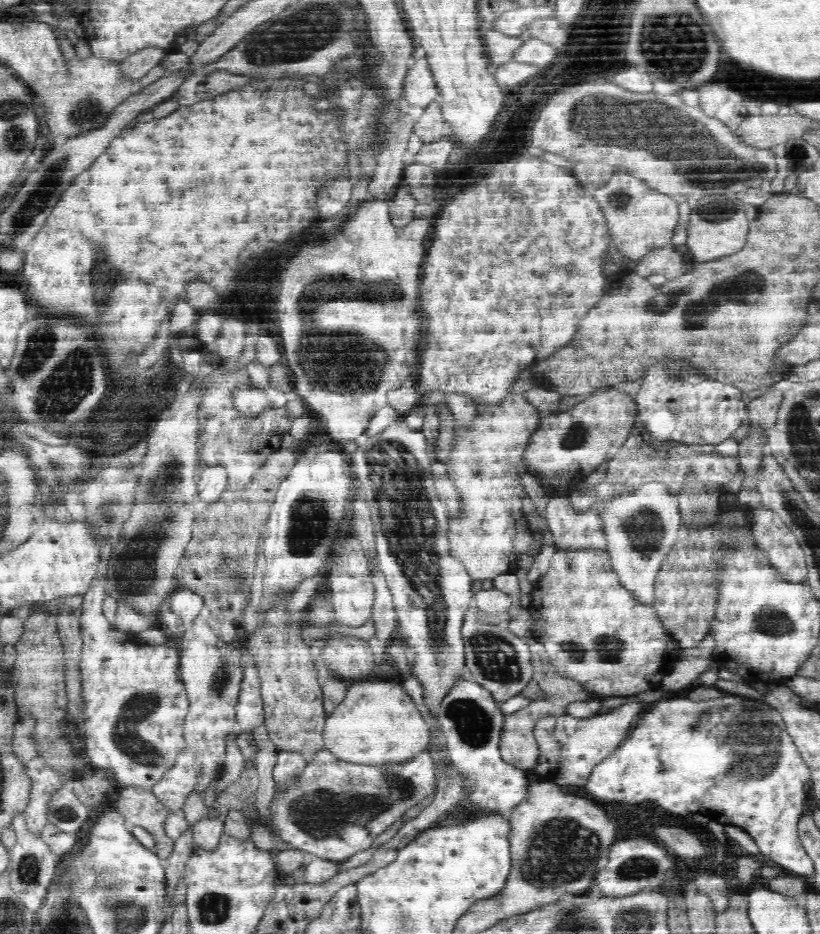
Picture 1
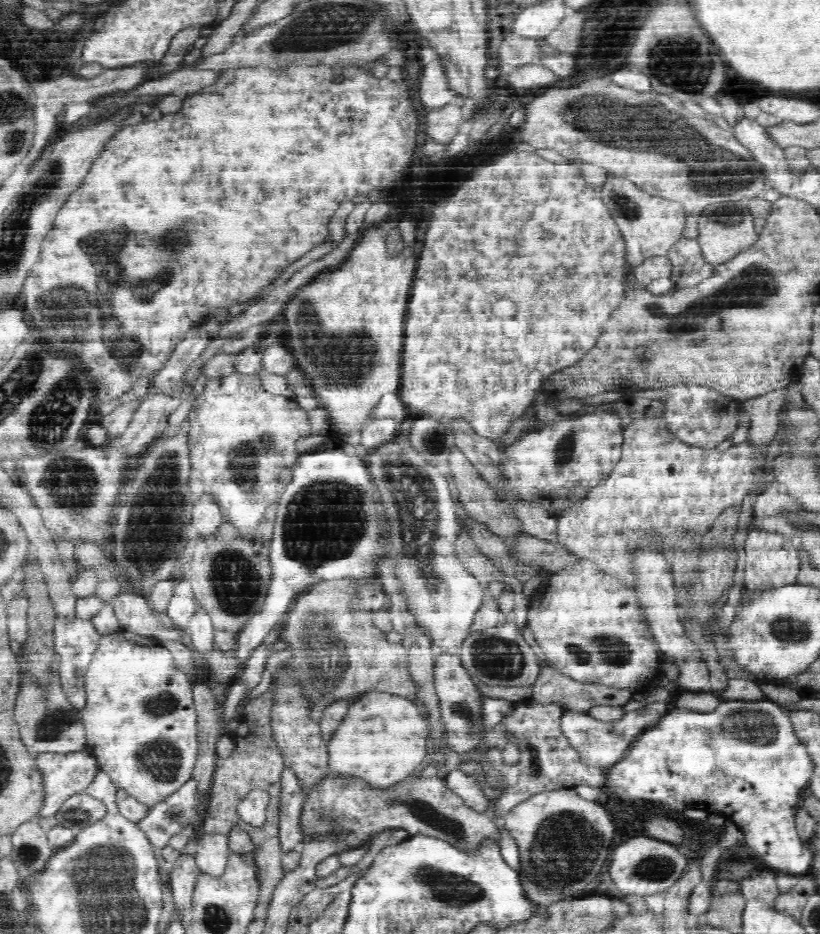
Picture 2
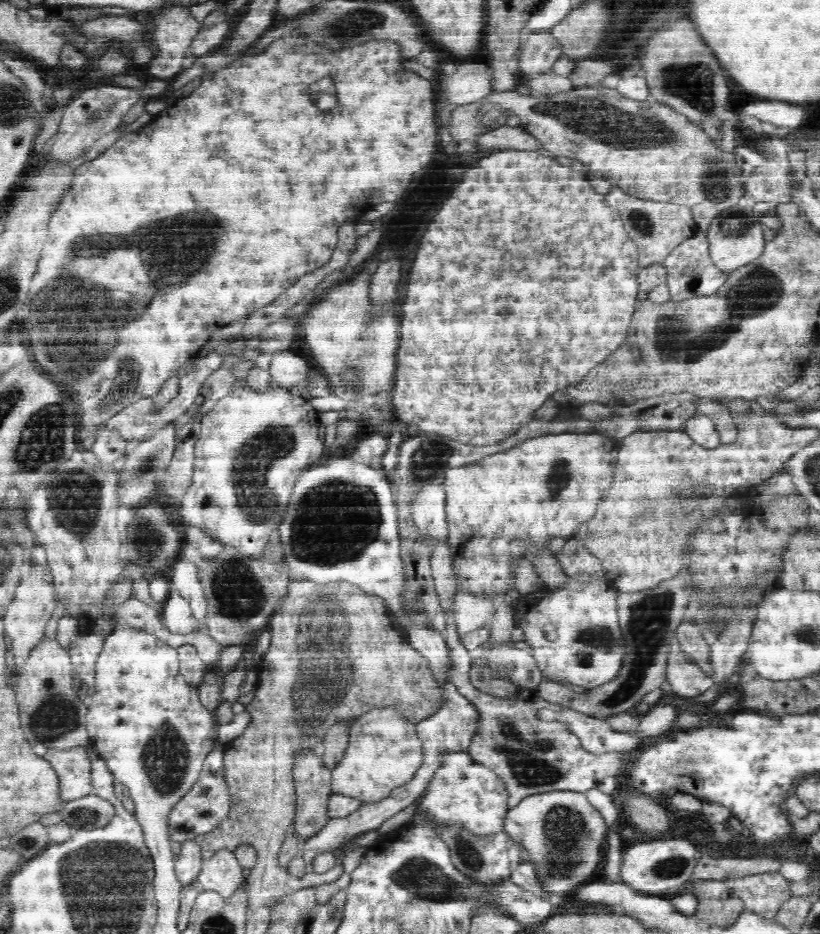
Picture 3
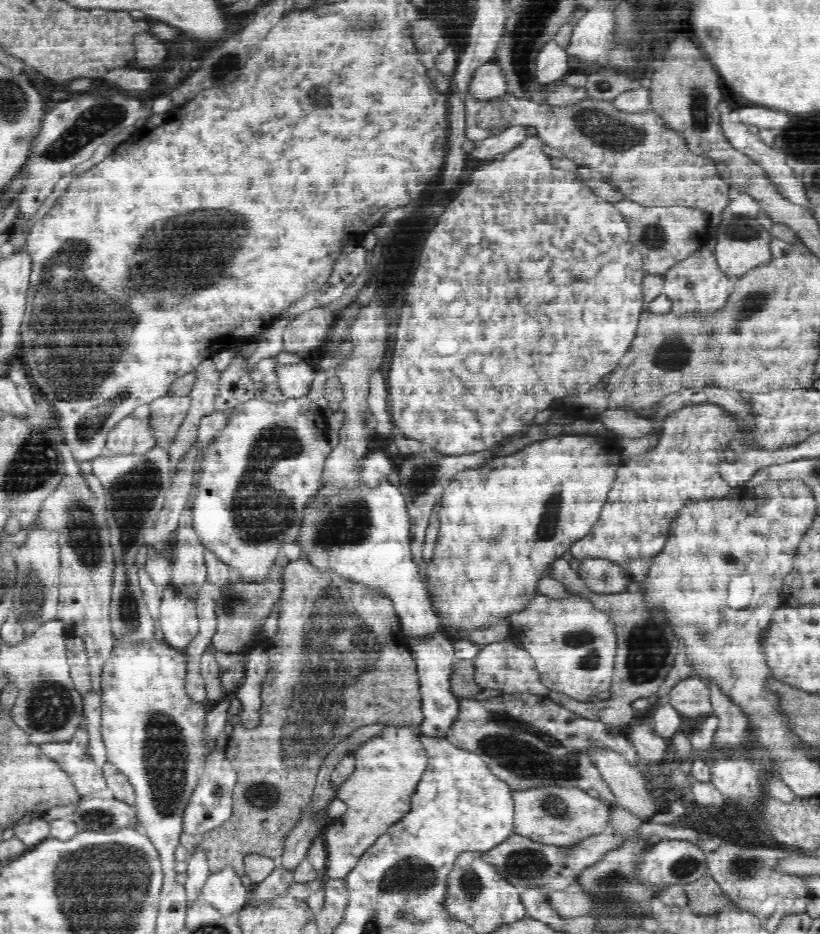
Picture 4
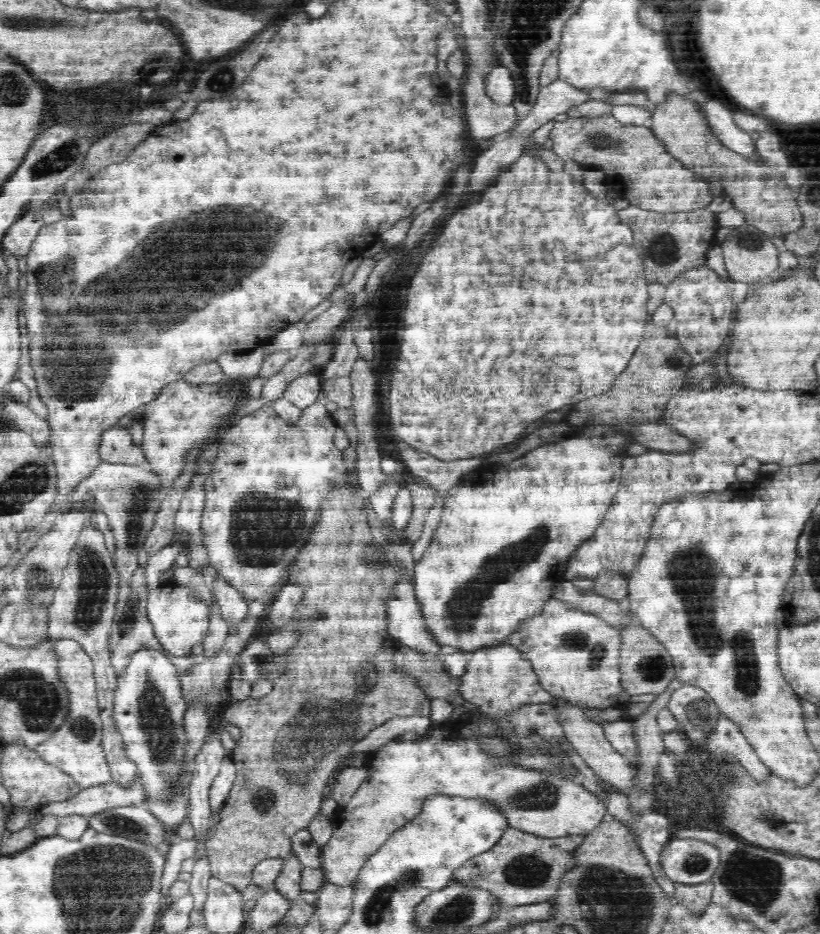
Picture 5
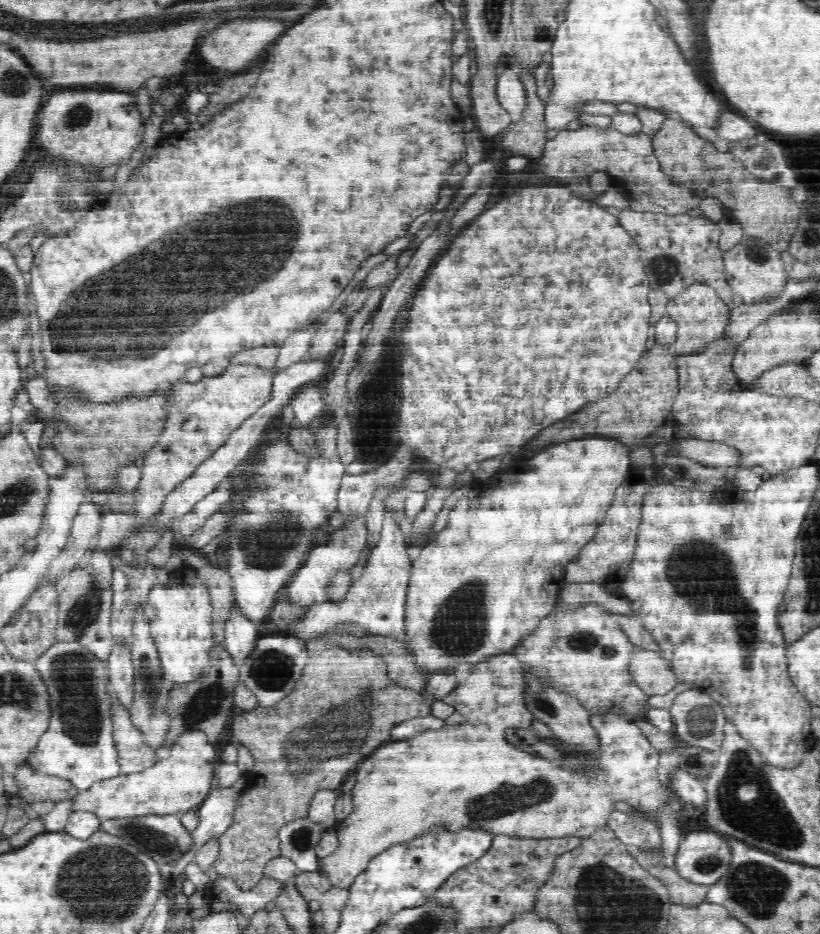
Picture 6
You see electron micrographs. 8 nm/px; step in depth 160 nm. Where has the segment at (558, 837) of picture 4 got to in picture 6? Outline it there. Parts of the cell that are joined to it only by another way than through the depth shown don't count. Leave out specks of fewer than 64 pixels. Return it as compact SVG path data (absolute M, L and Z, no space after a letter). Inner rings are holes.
M513 652L499 653L492 657L485 658L481 662L472 664L471 672L468 678L464 680L464 684L460 684L453 692L450 692L444 701L451 704L455 708L455 714L445 720L445 726L439 730L427 731L410 738L406 738L400 741L389 742L385 746L378 747L370 758L360 762L357 771L357 779L353 788L353 808L345 819L337 821L334 825L334 829L337 831L338 846L334 849L334 852L330 852L328 856L319 858L320 871L327 876L332 887L348 888L354 880L357 879L359 874L365 871L365 868L369 865L370 860L374 858L378 853L384 852L388 846L392 844L398 844L399 841L410 840L418 834L422 834L424 830L428 830L432 824L447 824L451 830L456 830L460 826L479 826L486 830L491 830L496 834L511 834L514 836L527 836L528 838L558 838L563 836L582 836L589 837L594 834L595 830L598 830L602 824L606 823L610 812L614 809L614 804L617 801L624 801L628 805L633 806L637 810L640 810L648 816L654 818L658 817L659 806L668 801L670 790L665 789L661 784L658 776L659 767L659 750L656 750L652 746L648 739L640 734L638 726L635 724L635 720L630 718L622 718L614 714L606 715L592 715L592 726L598 730L598 736L601 740L601 758L604 758L602 762L597 762L594 768L604 768L602 770L602 776L596 780L596 782L590 782L588 776L578 776L566 768L560 768L556 764L548 761L543 757L535 757L525 751L520 752L516 748L512 748L510 743L506 744L506 730L509 728L529 728L534 720L534 717L528 707L526 706L526 692L532 684L533 678L528 674L526 664L522 663Z

